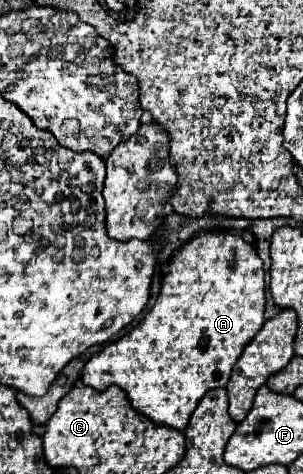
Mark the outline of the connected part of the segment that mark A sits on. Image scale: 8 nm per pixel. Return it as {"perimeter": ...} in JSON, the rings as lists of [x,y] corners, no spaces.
{"perimeter":[[[201,232],[173,256],[169,274],[163,278],[159,298],[151,312],[129,334],[89,358],[83,368],[83,382],[95,390],[105,390],[111,384],[119,386],[137,412],[157,424],[183,432],[203,394],[227,386],[237,358],[265,322],[263,308],[265,270],[257,250],[237,234]]]}

